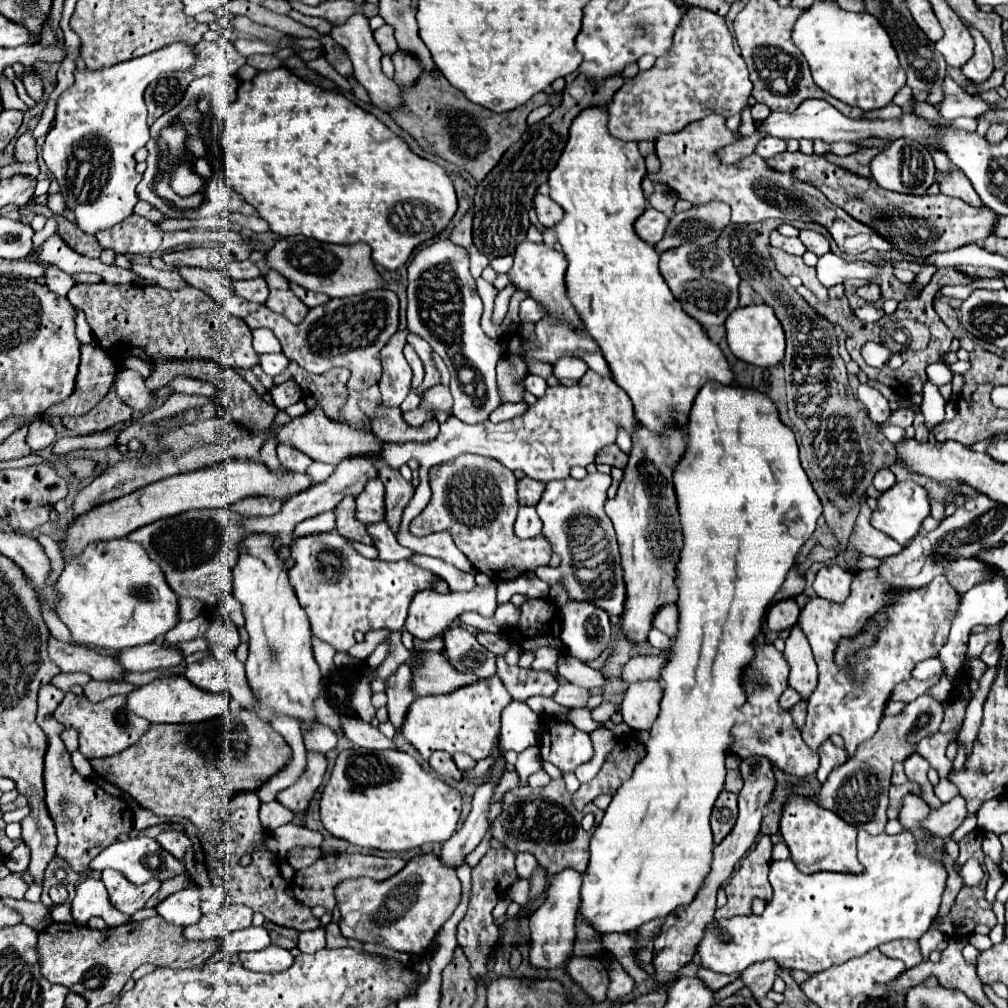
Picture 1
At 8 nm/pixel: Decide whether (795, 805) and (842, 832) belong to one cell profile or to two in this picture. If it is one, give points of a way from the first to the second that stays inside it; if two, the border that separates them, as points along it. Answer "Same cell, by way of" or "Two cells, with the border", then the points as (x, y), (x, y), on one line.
Same cell, by way of (813, 835)

